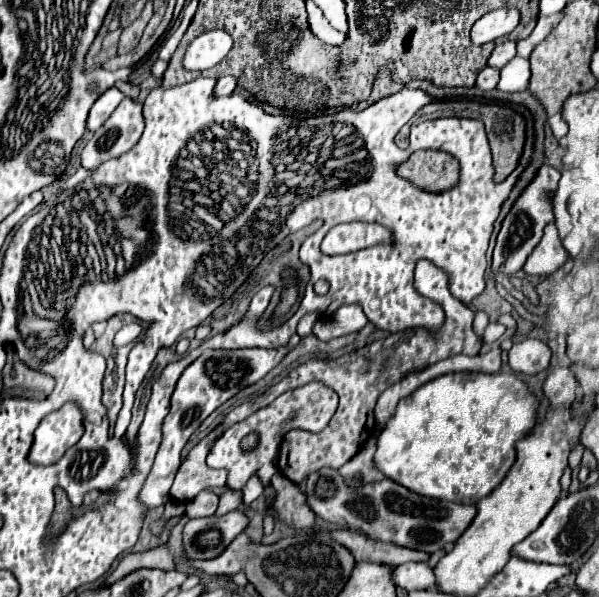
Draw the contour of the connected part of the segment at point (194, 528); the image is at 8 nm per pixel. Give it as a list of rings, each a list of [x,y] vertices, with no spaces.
[[[230,511],[222,517],[190,519],[184,525],[184,549],[192,559],[214,559],[244,531],[246,523],[248,519],[242,511]]]

